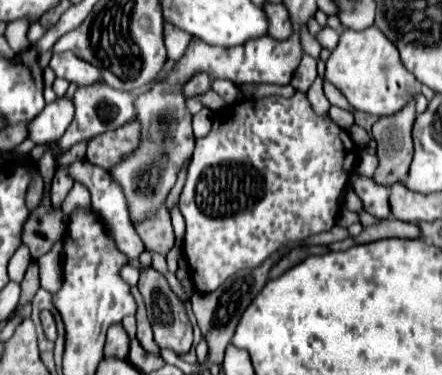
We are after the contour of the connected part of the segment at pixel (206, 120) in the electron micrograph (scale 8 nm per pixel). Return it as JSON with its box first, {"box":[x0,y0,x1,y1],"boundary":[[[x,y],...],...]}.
{"box":[192,107,210,137],"boundary":[[[204,107],[192,117],[192,127],[194,127],[194,137],[204,137],[210,131],[210,109]]]}

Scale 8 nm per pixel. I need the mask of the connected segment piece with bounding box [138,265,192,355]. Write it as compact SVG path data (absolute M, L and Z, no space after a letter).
M152 265L144 267L140 271L140 281L138 281L138 289L144 297L144 303L146 303L146 309L148 309L148 319L152 323L152 329L154 329L154 339L160 347L164 349L172 349L176 355L182 355L186 353L190 347L192 347L192 325L188 321L188 315L186 315L186 307L184 303L180 301L180 297L172 291L170 283L166 281L166 277L156 271Z

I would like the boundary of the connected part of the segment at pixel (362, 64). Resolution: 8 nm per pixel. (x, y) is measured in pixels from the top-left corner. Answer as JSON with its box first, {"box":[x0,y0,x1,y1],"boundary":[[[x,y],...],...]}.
{"box":[324,27,418,117],"boundary":[[[368,27],[362,31],[344,29],[338,45],[332,49],[326,61],[324,77],[340,89],[354,109],[378,117],[400,111],[414,95],[418,95],[416,77],[400,63],[396,45],[392,45],[392,41],[384,37],[378,27]]]}

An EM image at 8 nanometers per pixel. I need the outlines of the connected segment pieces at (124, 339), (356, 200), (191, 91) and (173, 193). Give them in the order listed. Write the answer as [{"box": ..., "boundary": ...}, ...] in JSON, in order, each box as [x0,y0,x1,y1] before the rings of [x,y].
[{"box":[104,323,128,359],"boundary":[[[114,323],[114,327],[108,329],[108,335],[106,335],[104,357],[126,359],[126,355],[128,355],[128,335],[126,335],[122,323]]]},{"box":[344,189,364,211],"boundary":[[[346,189],[346,195],[344,195],[344,207],[348,209],[348,211],[362,211],[364,209],[364,205],[360,203],[360,197],[352,191],[352,189]]]},{"box":[182,73,210,97],"boundary":[[[196,73],[196,75],[194,75],[190,81],[186,81],[184,87],[182,87],[182,91],[184,91],[186,97],[194,97],[194,95],[204,93],[204,91],[208,91],[208,89],[210,89],[210,77],[208,77],[206,73]]]},{"box":[166,161,189,211],"boundary":[[[189,161],[185,162],[178,174],[176,184],[168,194],[166,200],[166,206],[168,207],[168,211],[174,207],[174,205],[178,202],[182,189],[184,187],[186,181],[186,175],[188,170]]]}]

